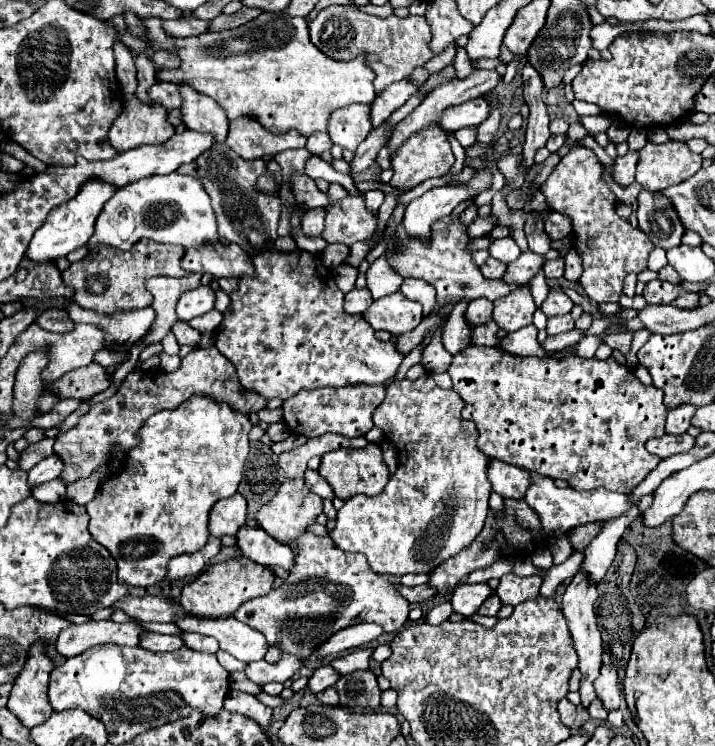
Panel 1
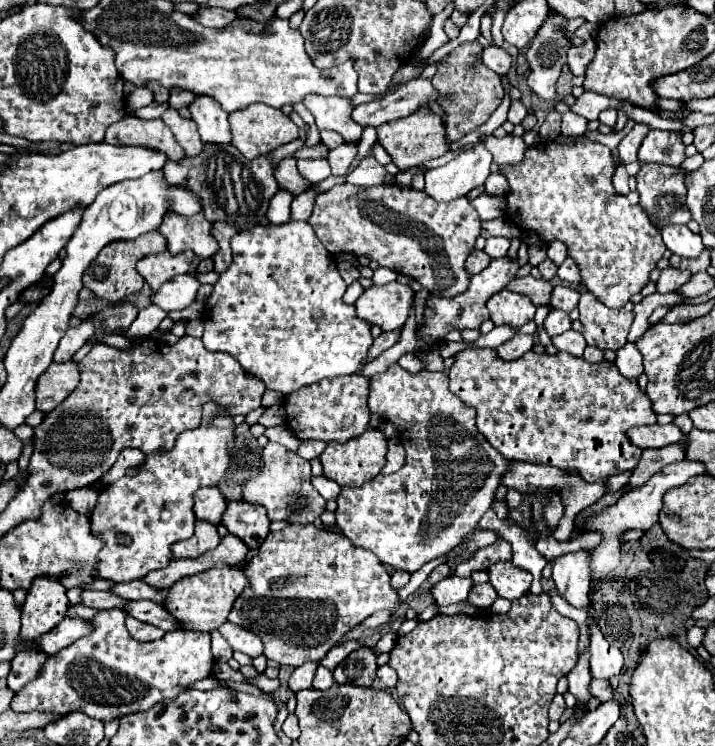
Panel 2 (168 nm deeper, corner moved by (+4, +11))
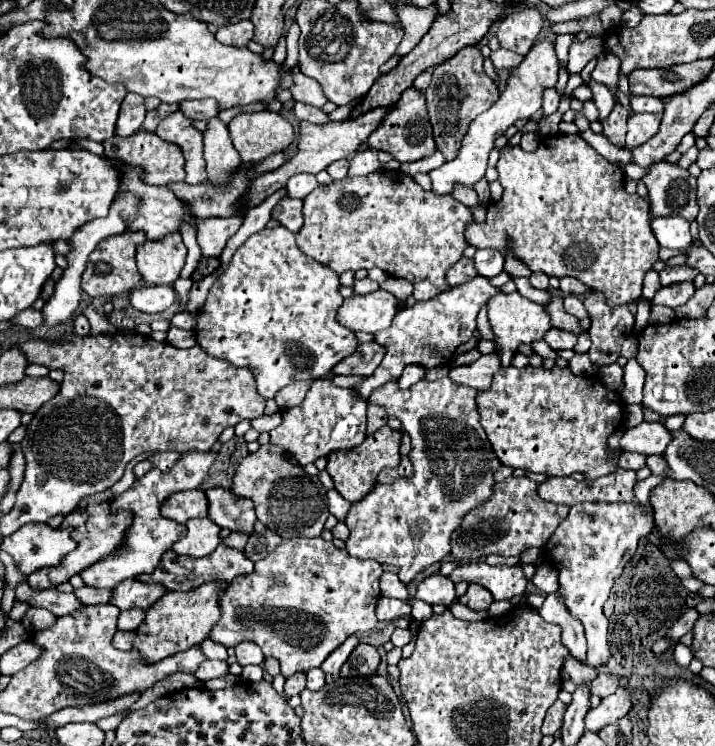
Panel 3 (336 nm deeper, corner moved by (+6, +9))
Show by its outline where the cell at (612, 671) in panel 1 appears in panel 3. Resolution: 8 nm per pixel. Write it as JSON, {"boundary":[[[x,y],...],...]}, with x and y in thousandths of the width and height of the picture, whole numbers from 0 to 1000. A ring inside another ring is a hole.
{"boundary":[[[912,637],[903,645],[895,645],[890,653],[892,669],[901,669],[892,680],[887,674],[808,674],[797,680],[794,693],[783,701],[775,717],[758,736],[761,749],[775,749],[772,757],[783,771],[783,803],[792,811],[794,822],[817,838],[822,857],[822,883],[825,894],[836,897],[848,891],[856,881],[848,859],[850,830],[842,822],[842,811],[853,800],[859,779],[870,771],[870,763],[890,741],[892,725],[906,717],[915,706],[915,693],[903,688],[906,666],[912,653],[926,645],[926,637]]]}

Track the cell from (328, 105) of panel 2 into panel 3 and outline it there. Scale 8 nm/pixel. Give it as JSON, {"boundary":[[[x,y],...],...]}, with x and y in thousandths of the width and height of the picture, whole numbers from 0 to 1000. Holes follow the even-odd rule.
{"boundary":[[[420,87],[408,90],[408,109],[411,111],[406,117],[406,125],[411,133],[431,138],[431,141],[442,141],[442,143],[450,143],[456,138],[456,130],[450,127],[450,119],[445,117],[445,111],[439,111],[439,106],[422,101]]]}

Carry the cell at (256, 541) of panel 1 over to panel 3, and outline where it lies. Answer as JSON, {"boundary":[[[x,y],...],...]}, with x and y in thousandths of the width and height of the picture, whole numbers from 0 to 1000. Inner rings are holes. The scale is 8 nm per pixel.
{"boundary":[[[313,653],[291,655],[288,669],[291,669],[291,693],[302,704],[333,714],[347,714],[347,717],[355,714],[358,688],[355,688],[355,674],[350,674],[350,669],[333,666]]]}

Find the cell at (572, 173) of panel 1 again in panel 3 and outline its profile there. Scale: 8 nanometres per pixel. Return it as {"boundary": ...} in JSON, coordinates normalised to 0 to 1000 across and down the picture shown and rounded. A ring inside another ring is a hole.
{"boundary":[[[811,181],[764,184],[752,200],[738,205],[727,194],[699,200],[697,243],[705,251],[702,267],[680,277],[677,299],[655,299],[649,320],[666,334],[694,334],[702,342],[716,342],[736,353],[741,363],[758,363],[766,371],[803,371],[831,390],[842,390],[853,409],[887,406],[898,393],[898,374],[920,350],[920,323],[909,310],[909,275],[892,261],[873,256],[873,229],[836,208]]]}

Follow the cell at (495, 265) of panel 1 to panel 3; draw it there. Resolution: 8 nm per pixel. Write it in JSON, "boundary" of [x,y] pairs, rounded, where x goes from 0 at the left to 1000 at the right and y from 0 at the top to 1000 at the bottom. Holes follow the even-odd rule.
{"boundary":[[[646,345],[641,353],[635,353],[624,366],[624,377],[632,385],[643,382],[643,379],[652,379],[663,371],[666,371],[666,363],[663,363],[663,355],[660,355],[660,347],[652,347],[652,345]]]}

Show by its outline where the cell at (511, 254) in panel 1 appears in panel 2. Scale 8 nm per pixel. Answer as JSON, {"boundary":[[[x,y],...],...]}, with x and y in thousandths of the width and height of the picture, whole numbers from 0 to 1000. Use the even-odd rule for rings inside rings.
{"boundary":[[[683,318],[677,336],[688,347],[694,347],[694,345],[705,345],[710,339],[710,331],[713,331],[713,323],[708,318]]]}

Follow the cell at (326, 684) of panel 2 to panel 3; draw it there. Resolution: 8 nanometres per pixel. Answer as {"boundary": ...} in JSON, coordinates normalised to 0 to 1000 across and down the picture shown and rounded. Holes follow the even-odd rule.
{"boundary":[[[434,897],[428,899],[428,921],[436,926],[445,926],[453,918],[453,905],[448,897]]]}

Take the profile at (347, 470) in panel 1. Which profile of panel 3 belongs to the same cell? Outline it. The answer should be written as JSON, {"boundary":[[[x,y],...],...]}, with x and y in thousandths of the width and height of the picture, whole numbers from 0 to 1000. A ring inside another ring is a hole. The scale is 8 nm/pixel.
{"boundary":[[[537,570],[534,575],[529,575],[526,580],[515,583],[509,588],[506,597],[495,599],[495,602],[484,602],[484,605],[467,605],[459,613],[459,626],[456,631],[462,634],[462,639],[467,642],[467,653],[470,658],[490,674],[503,672],[506,666],[515,664],[515,658],[523,655],[526,650],[526,639],[537,626],[557,626],[559,623],[559,591],[562,591],[562,580],[554,575],[545,575],[543,570]]]}

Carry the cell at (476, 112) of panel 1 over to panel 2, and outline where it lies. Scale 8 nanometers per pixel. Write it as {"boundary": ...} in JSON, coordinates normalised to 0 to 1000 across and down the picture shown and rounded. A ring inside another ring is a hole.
{"boundary":[[[576,106],[531,135],[501,141],[492,149],[492,160],[506,170],[529,170],[540,162],[571,157],[590,141],[601,141],[601,135],[615,135],[615,125],[607,119],[607,114],[599,106]]]}

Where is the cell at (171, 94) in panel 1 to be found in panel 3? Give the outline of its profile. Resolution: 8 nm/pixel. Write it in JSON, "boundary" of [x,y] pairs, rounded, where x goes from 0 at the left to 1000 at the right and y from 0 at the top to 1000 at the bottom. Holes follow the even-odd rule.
{"boundary":[[[277,133],[277,135],[255,135],[252,149],[266,160],[297,160],[308,151],[302,133]]]}

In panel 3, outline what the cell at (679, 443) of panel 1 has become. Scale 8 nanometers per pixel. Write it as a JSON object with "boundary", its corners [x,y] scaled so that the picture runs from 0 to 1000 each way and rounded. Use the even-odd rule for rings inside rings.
{"boundary":[[[895,567],[873,580],[867,588],[870,605],[887,605],[901,610],[926,610],[940,583],[926,567]]]}

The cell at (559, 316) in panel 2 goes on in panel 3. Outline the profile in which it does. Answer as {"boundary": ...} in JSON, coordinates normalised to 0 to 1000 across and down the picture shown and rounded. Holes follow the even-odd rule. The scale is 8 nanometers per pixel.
{"boundary":[[[778,438],[769,441],[764,446],[764,454],[761,454],[775,471],[783,471],[783,468],[803,468],[806,462],[806,452],[797,449],[794,444],[780,444]]]}

